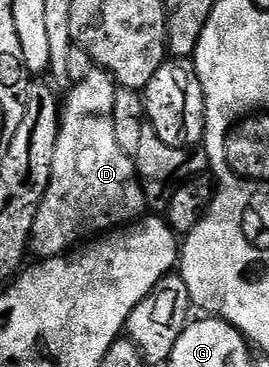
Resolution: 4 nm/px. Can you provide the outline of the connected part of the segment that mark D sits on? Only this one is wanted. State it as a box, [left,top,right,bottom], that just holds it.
[30,70,148,257]

